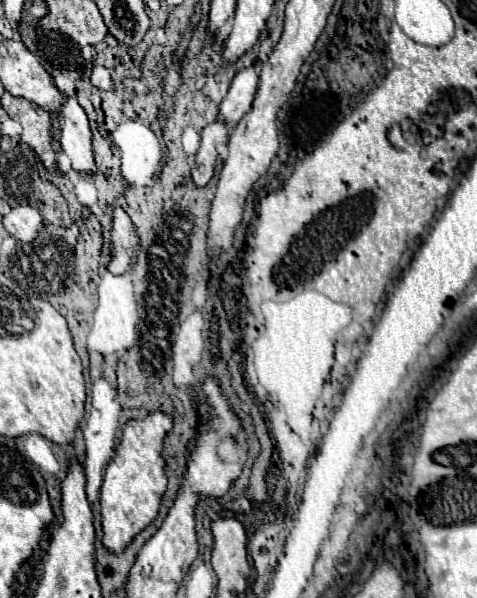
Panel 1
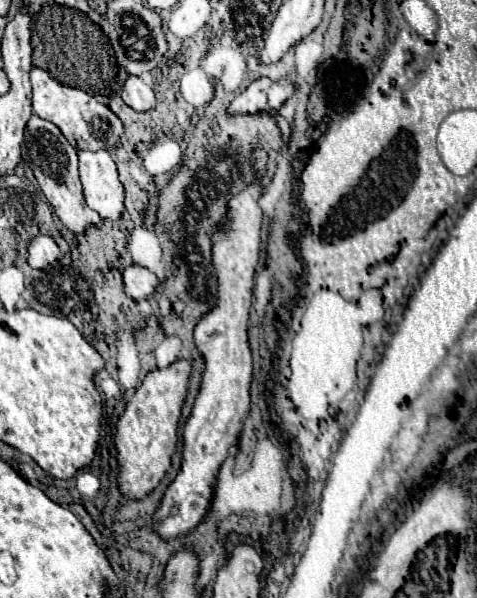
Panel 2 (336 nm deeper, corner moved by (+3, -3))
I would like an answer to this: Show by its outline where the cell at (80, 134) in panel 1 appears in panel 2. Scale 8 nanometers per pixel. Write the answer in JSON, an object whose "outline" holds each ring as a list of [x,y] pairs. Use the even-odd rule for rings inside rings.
{"outline":[[[105,149],[99,151],[79,151],[79,175],[85,191],[85,201],[103,219],[119,219],[123,213],[123,185],[117,177],[117,167]]]}

